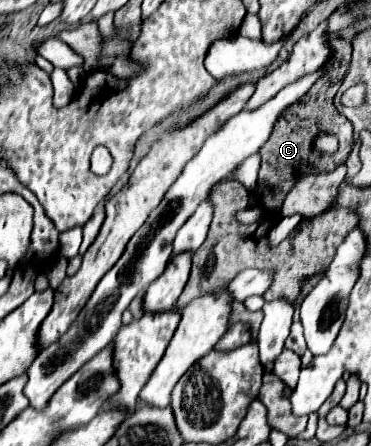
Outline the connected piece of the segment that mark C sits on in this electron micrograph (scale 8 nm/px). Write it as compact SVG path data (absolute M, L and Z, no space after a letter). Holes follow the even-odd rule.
M332 38L332 54L330 58L326 60L324 66L328 66L328 70L324 70L322 78L318 82L312 84L312 88L306 92L304 98L300 98L296 104L288 106L280 118L276 120L274 124L274 130L270 134L270 138L266 140L266 146L262 146L258 150L260 158L262 158L262 164L260 164L260 174L258 174L258 180L264 180L266 188L262 192L263 205L266 210L279 211L283 204L286 194L290 191L290 188L294 188L300 172L306 176L306 174L320 174L320 172L326 172L326 170L332 170L336 168L338 164L342 164L348 156L348 152L352 150L354 146L354 138L352 138L352 124L346 120L346 118L338 118L336 116L336 108L334 108L334 102L332 102L332 94L334 94L334 88L340 84L340 80L344 78L346 74L346 66L350 62L350 54L352 54L352 44L350 40L346 38ZM318 132L330 132L330 134L336 134L340 138L340 148L336 154L332 156L320 156L320 154L314 154L314 138Z

